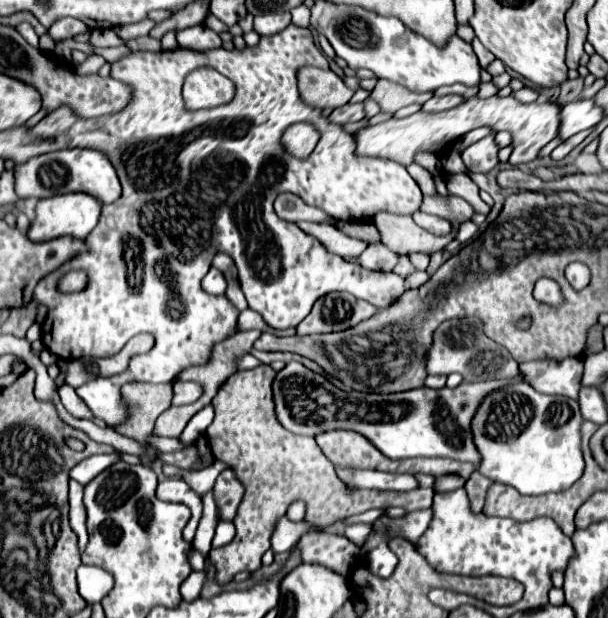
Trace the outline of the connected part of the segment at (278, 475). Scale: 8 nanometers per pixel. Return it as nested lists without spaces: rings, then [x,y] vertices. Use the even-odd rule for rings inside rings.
[[[238,371],[236,375],[232,375],[214,397],[216,419],[206,429],[206,437],[210,441],[214,457],[222,459],[232,471],[236,471],[236,477],[246,487],[246,495],[234,519],[234,541],[208,553],[210,561],[216,567],[218,583],[232,581],[232,577],[240,571],[256,571],[262,565],[262,555],[270,549],[270,537],[272,551],[286,553],[298,543],[304,531],[310,531],[310,525],[324,527],[342,517],[348,517],[348,525],[352,525],[356,523],[356,519],[350,519],[350,515],[358,515],[374,507],[402,507],[406,511],[416,511],[428,509],[432,505],[434,491],[422,487],[412,489],[408,493],[348,489],[338,479],[332,461],[328,461],[328,457],[320,451],[314,437],[292,435],[278,423],[272,407],[272,389],[268,387],[270,383],[260,381],[260,375],[262,373],[248,373],[246,377],[246,371]],[[294,501],[306,503],[304,519],[308,519],[310,525],[304,521],[292,523],[284,517]],[[278,521],[280,525],[276,525]]]

